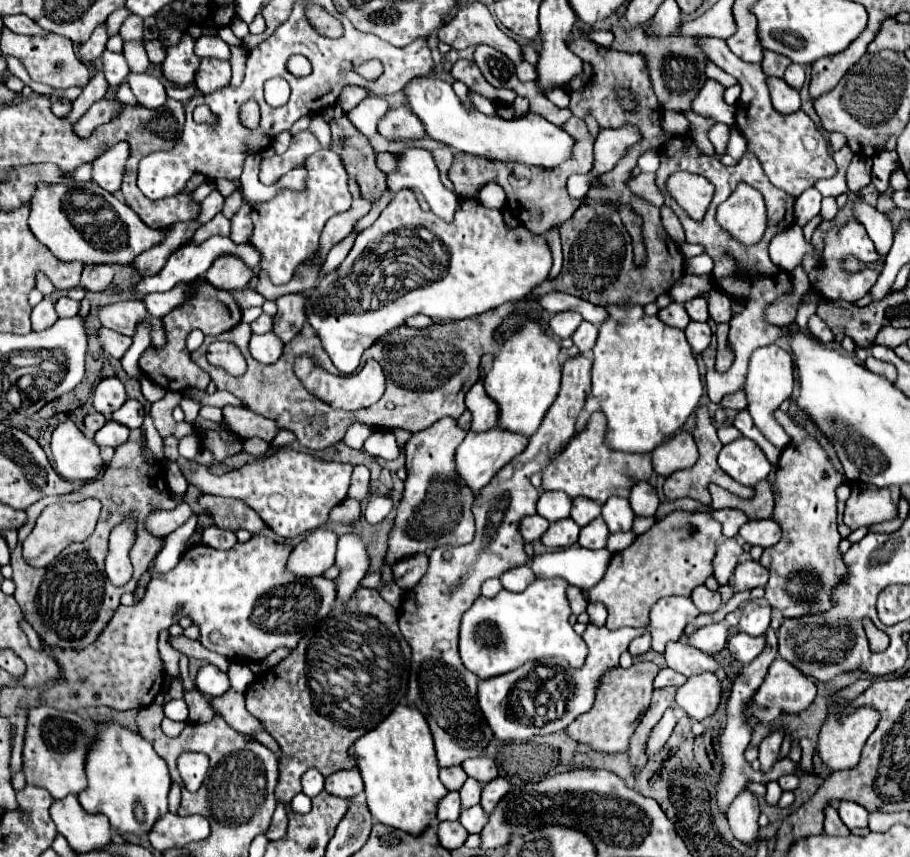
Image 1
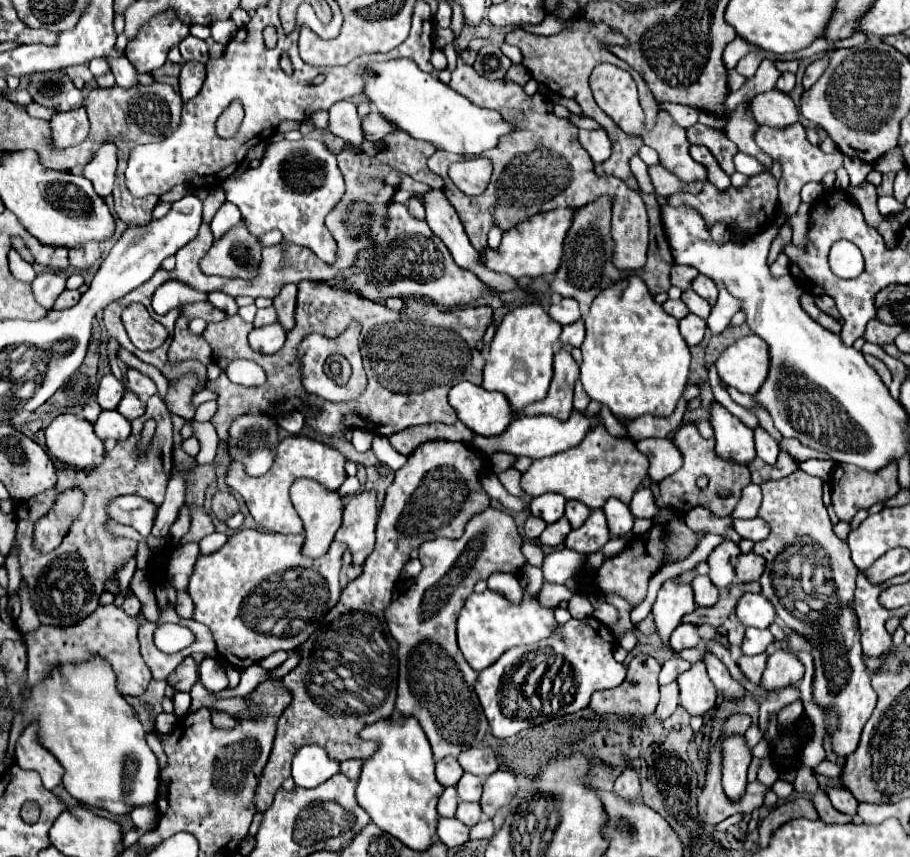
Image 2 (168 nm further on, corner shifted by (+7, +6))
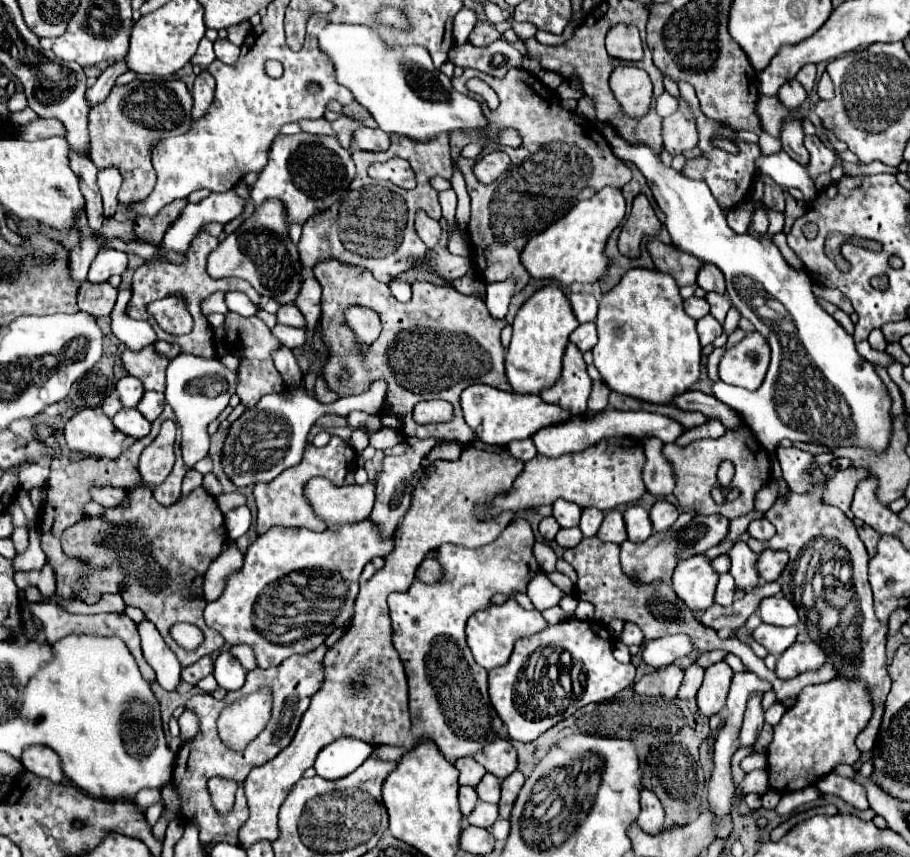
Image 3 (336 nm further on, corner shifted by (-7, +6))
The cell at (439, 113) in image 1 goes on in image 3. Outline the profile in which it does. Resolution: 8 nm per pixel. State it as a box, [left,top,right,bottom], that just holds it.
[320,23,490,141]

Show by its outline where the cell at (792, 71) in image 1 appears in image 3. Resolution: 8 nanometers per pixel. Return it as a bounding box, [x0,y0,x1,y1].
[778,79,806,109]

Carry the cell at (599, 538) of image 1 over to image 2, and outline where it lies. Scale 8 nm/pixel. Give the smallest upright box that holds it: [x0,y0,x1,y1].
[564,509,610,555]

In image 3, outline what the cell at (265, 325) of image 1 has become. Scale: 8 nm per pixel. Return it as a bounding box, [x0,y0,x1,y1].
[276,303,304,327]

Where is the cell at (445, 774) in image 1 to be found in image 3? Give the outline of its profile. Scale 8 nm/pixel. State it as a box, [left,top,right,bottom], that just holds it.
[454,757,486,787]

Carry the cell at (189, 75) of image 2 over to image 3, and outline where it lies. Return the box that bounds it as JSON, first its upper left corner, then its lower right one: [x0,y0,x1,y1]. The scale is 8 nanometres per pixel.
[192,69,214,119]

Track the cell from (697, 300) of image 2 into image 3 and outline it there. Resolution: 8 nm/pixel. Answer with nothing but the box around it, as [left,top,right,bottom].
[706,293,730,323]

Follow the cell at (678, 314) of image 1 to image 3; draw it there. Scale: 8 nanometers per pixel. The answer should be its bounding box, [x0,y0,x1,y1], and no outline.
[684,297,708,319]

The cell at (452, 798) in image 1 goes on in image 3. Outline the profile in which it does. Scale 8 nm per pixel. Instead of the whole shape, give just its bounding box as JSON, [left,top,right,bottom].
[460,787,478,817]

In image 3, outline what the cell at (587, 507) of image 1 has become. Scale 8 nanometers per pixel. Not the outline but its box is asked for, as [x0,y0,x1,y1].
[580,507,604,537]

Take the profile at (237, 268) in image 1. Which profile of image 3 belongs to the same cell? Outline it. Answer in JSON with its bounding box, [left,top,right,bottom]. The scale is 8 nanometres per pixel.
[208,199,302,305]

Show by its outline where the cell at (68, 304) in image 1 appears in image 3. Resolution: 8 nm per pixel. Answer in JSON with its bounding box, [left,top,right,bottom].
[78,281,118,317]

